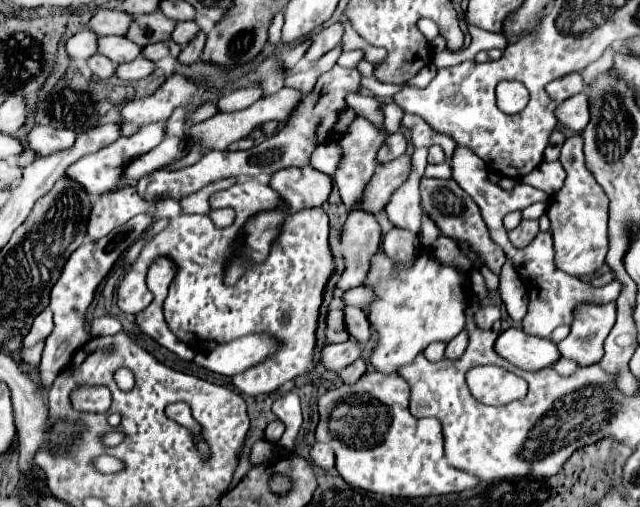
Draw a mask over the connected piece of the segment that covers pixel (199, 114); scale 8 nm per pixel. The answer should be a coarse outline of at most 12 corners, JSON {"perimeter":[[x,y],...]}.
{"perimeter":[[215,104],[201,106],[193,112],[191,120],[201,122],[215,116],[219,110]]}

